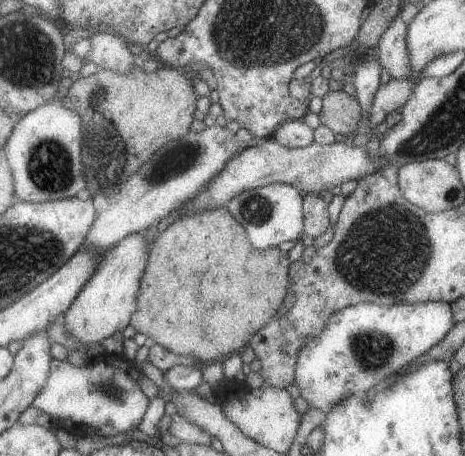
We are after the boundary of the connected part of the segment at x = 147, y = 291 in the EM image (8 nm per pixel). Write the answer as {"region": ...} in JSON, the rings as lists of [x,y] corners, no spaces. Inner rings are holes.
{"region":[[[225,206],[216,207],[199,213],[180,217],[173,222],[153,240],[150,251],[147,254],[145,272],[140,281],[139,294],[137,296],[137,307],[130,317],[130,326],[136,329],[137,333],[143,334],[151,343],[159,344],[175,355],[188,355],[205,365],[218,359],[225,359],[233,353],[239,353],[248,346],[251,336],[260,330],[272,317],[283,310],[288,304],[288,266],[289,258],[277,247],[266,249],[255,249],[250,246],[245,230],[232,218]]]}

